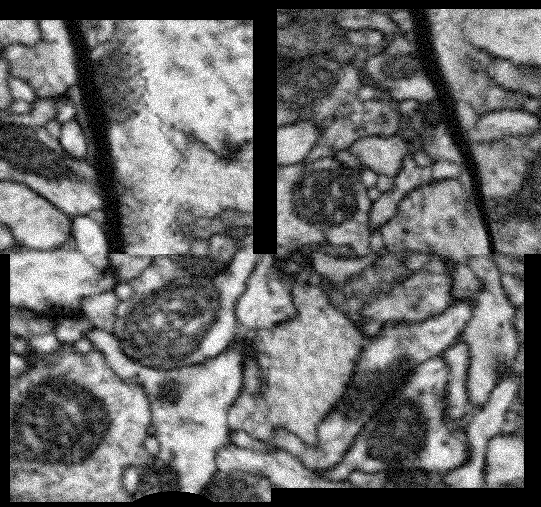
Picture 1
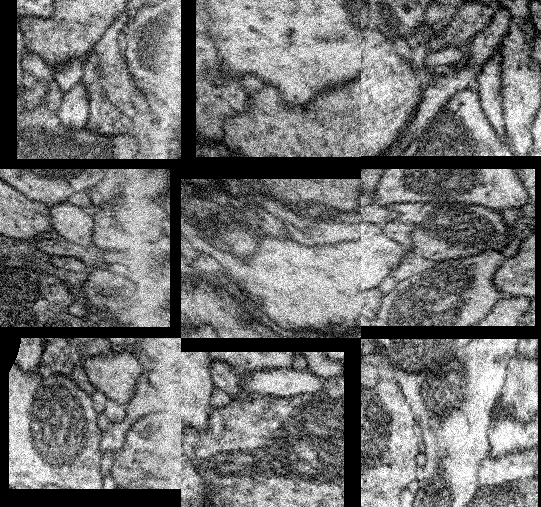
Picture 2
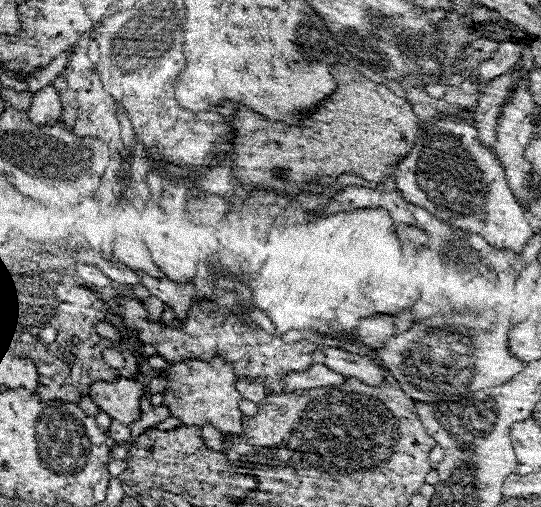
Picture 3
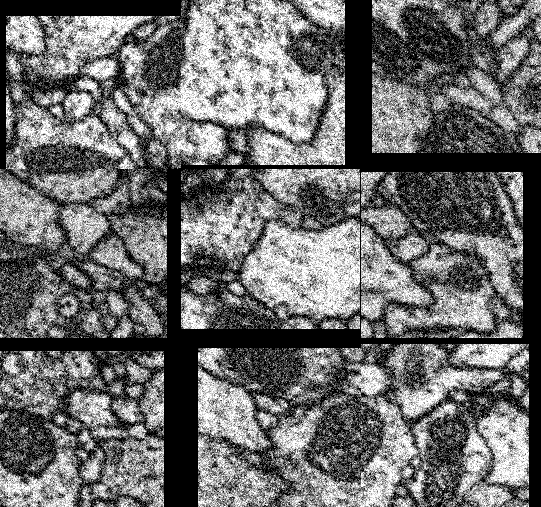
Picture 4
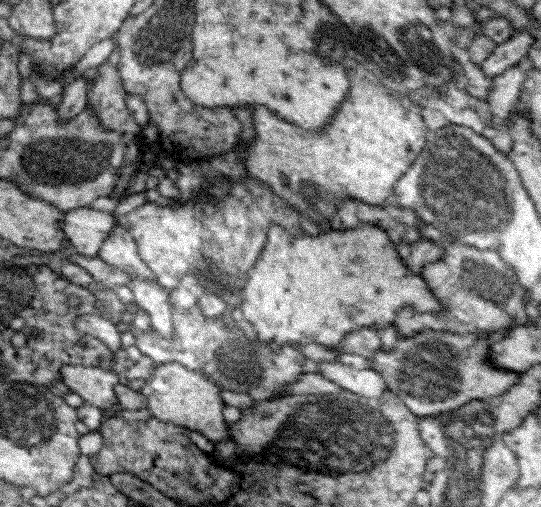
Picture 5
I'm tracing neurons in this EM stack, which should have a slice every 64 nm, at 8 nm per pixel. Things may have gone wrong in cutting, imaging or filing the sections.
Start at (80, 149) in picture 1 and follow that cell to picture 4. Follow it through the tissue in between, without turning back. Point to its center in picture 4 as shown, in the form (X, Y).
(77, 105)

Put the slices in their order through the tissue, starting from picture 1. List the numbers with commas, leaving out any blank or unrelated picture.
1, 2, 3, 5, 4

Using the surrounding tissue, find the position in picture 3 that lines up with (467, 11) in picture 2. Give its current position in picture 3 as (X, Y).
(464, 48)

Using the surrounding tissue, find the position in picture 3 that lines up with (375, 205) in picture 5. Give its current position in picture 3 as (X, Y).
(381, 188)

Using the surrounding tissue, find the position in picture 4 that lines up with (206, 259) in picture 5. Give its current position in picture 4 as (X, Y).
(199, 249)

